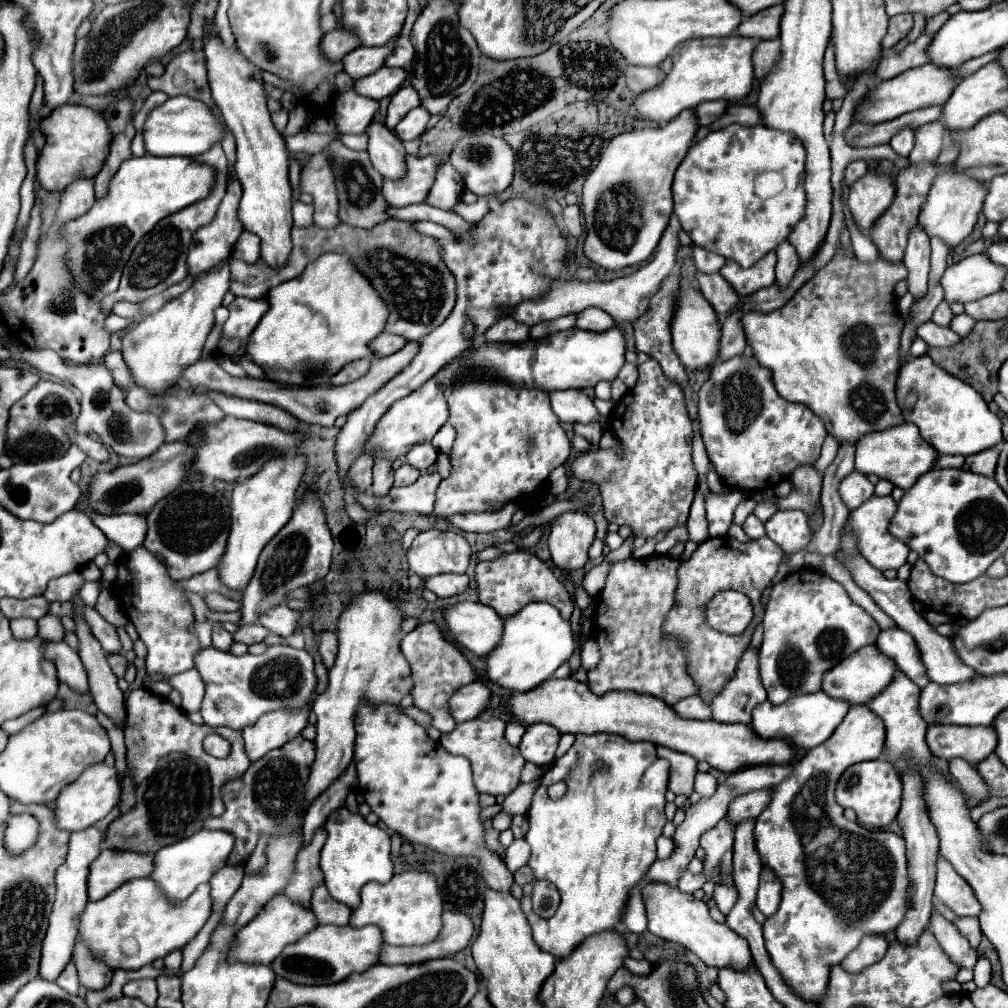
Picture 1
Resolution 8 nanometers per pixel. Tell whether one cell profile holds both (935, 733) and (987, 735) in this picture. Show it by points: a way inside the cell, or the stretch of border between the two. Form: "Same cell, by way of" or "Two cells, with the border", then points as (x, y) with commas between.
Same cell, by way of (935, 732)

